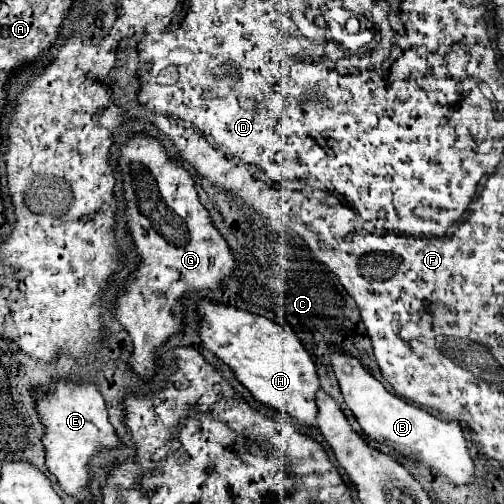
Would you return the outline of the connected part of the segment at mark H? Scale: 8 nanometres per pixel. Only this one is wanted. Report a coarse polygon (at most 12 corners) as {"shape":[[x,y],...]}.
{"shape":[[198,302],[204,346],[258,402],[316,424],[290,324]]}

